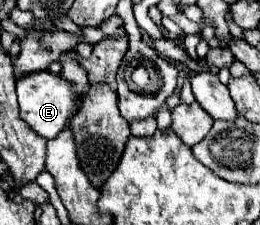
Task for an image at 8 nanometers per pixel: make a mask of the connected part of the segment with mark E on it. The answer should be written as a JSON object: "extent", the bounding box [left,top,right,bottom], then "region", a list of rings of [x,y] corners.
{"extent":[17,70,77,140],"region":[[[49,70],[33,72],[29,76],[23,76],[17,80],[17,99],[21,118],[31,126],[33,132],[39,136],[51,140],[55,138],[63,128],[67,128],[71,116],[77,112],[77,94],[71,82],[61,78],[61,74],[53,74]]]}

